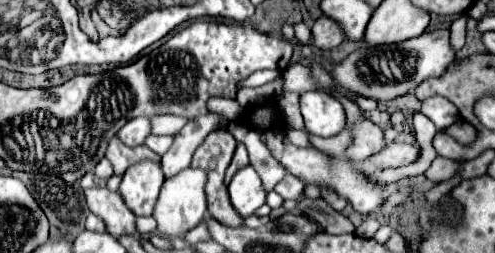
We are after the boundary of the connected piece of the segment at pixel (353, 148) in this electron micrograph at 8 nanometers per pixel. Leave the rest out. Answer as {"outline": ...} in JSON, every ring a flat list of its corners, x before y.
{"outline":[[363,115,359,121,353,123,351,127,351,143,345,149,345,157,349,161,363,161,369,155,381,151,381,147,385,147,383,143,383,129,377,127,367,115]]}

